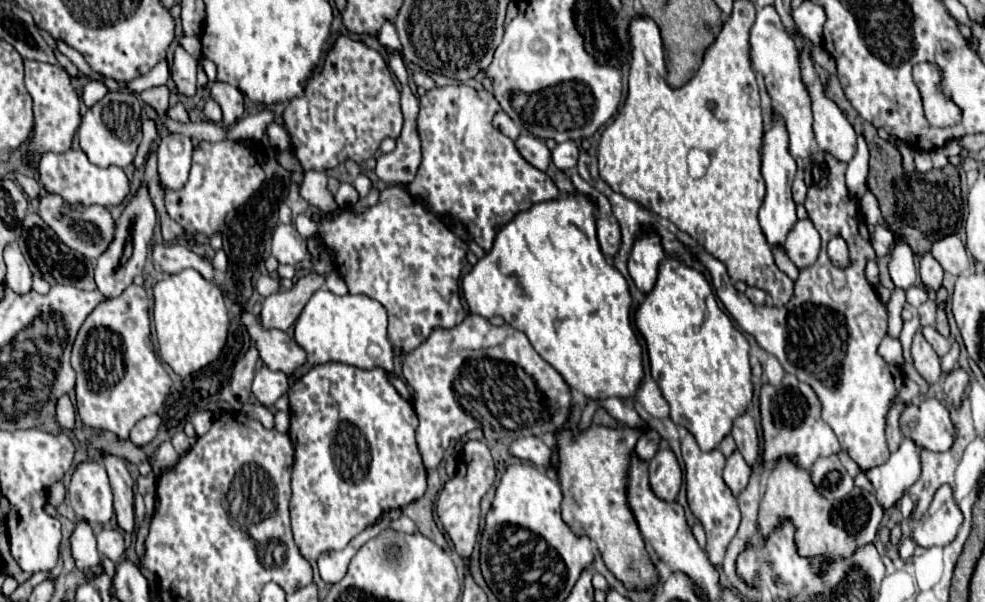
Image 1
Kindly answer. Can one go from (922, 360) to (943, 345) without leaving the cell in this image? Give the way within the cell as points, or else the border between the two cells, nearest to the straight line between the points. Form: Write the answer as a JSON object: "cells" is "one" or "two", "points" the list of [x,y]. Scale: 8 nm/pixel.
{"cells":"two","points":[[922,328],[924,339],[927,339],[927,342],[931,344],[933,350],[935,350],[935,352],[941,358]]}

